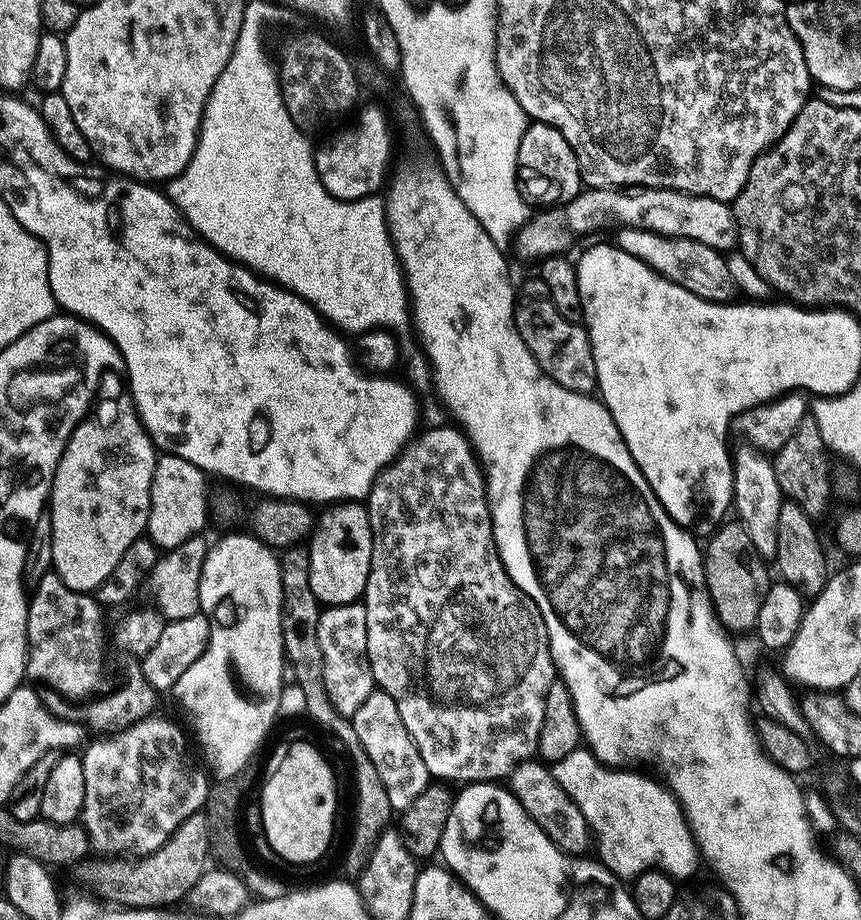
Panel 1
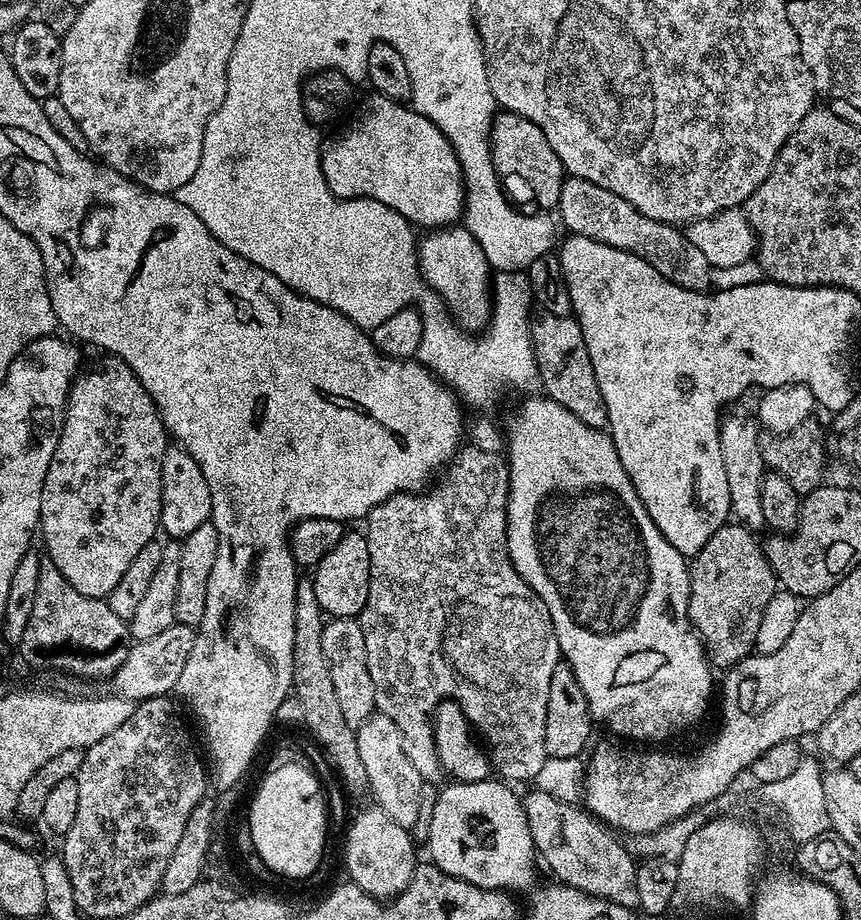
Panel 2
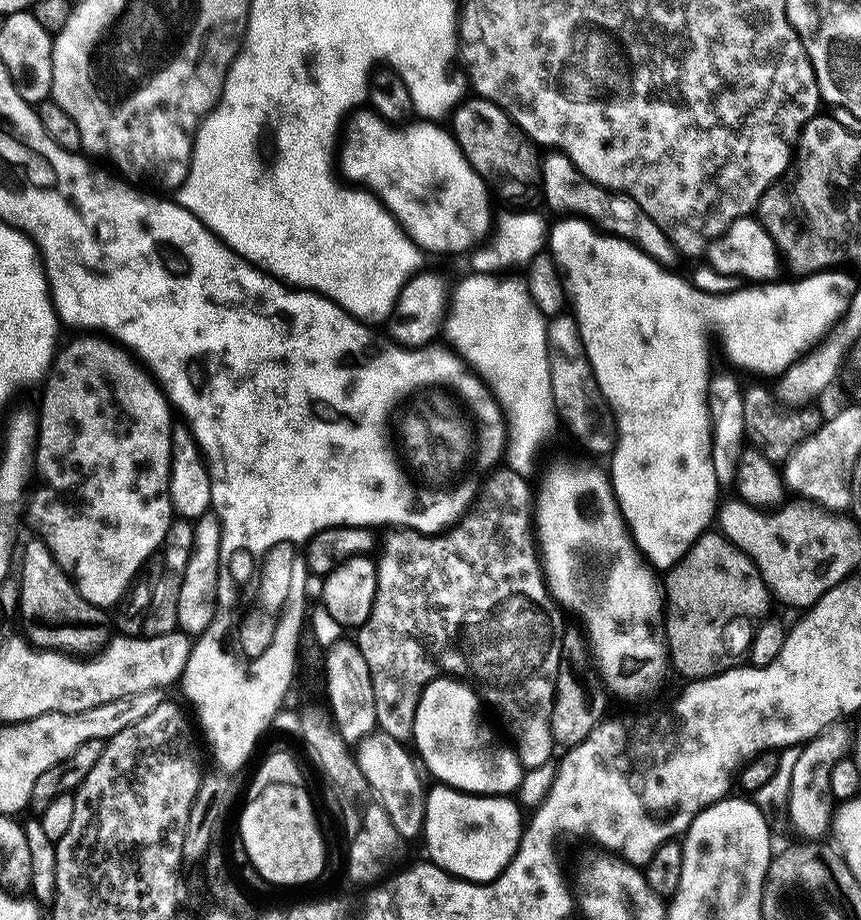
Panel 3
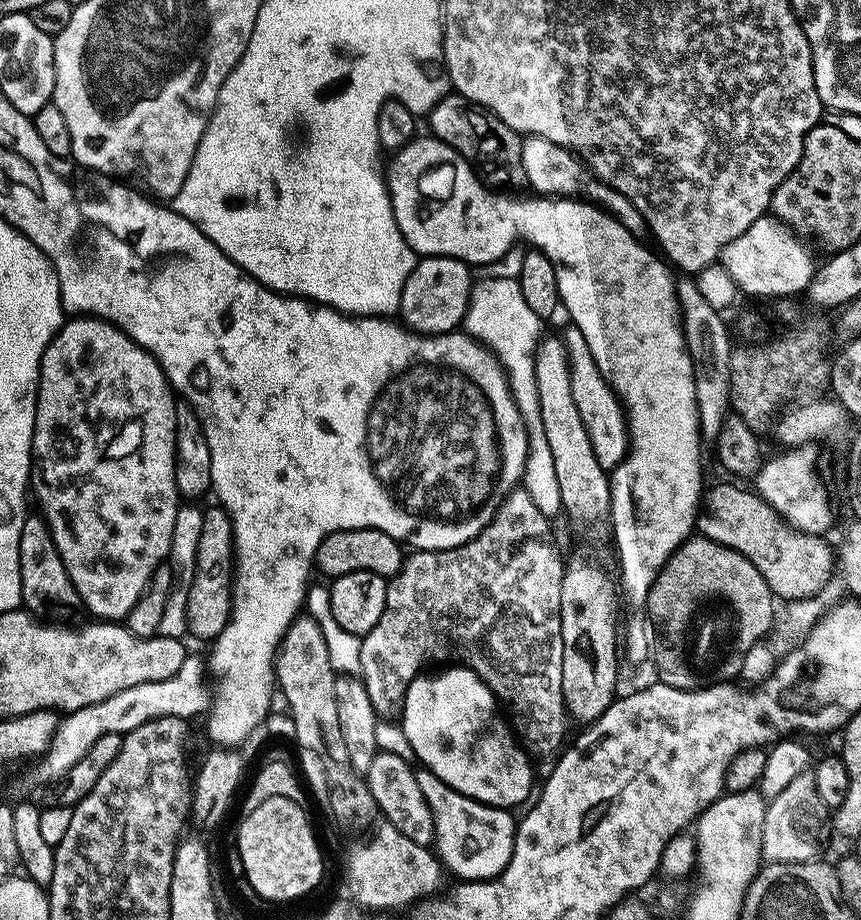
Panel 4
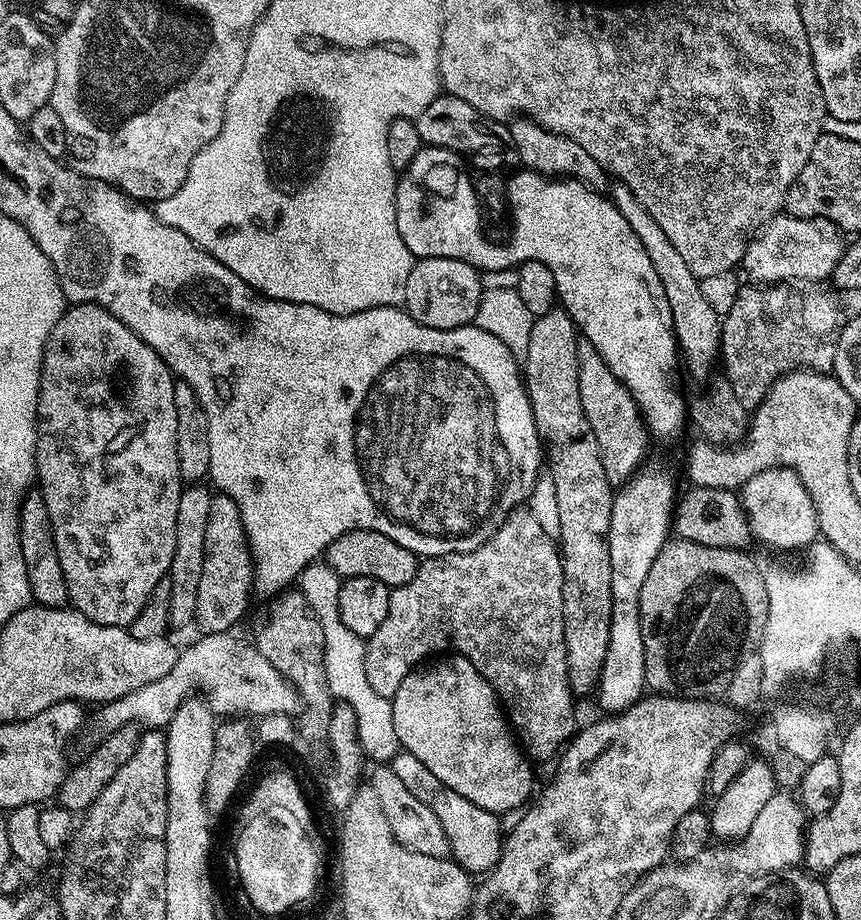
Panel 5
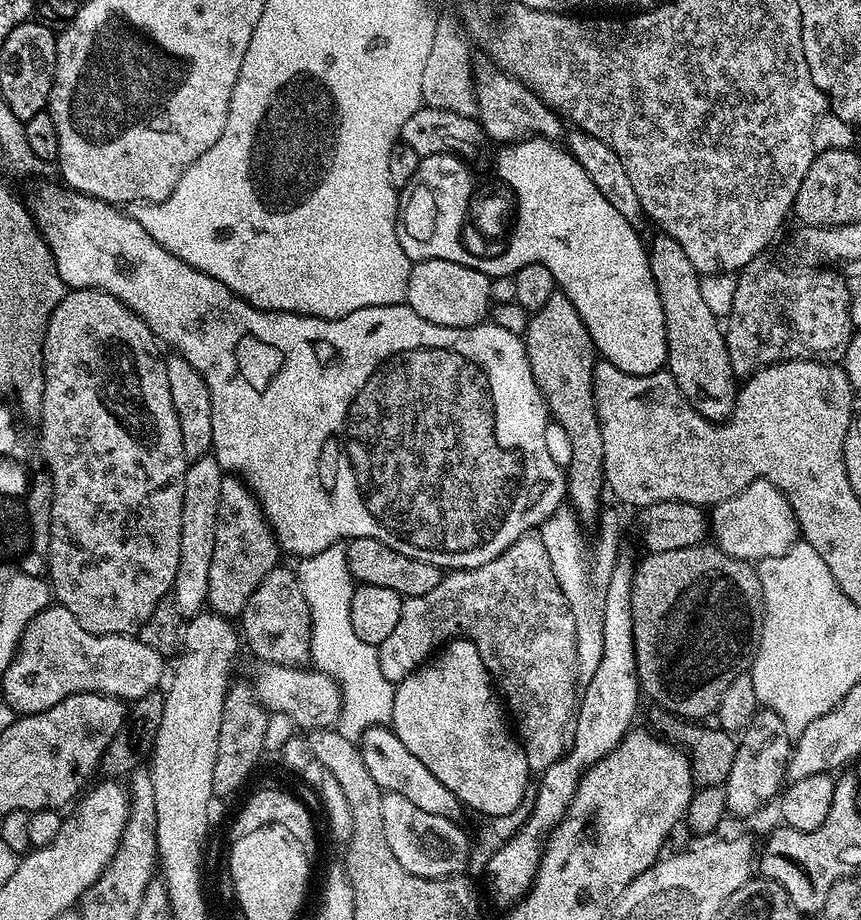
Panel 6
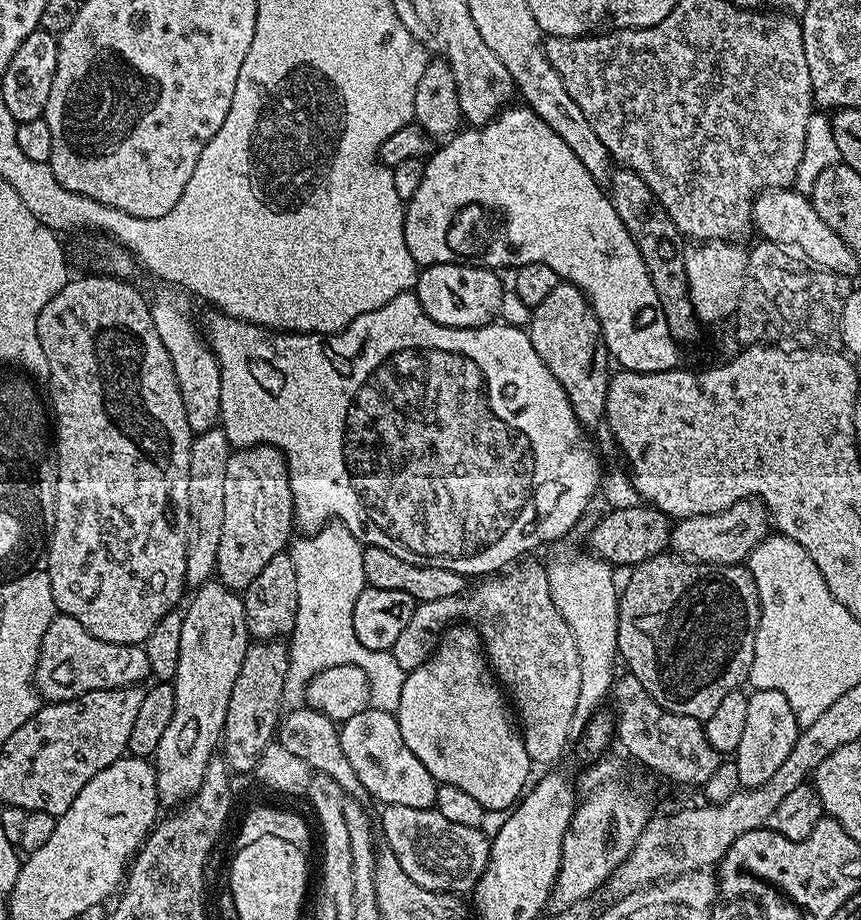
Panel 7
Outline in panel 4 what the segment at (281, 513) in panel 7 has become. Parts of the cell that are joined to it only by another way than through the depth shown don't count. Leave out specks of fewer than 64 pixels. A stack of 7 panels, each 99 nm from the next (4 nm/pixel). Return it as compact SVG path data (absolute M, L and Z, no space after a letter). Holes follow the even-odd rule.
M219 506L205 507L202 518L202 538L198 538L198 558L194 566L192 583L188 585L186 622L188 631L200 640L211 642L226 626L232 609L232 574L234 549L232 546L232 520Z

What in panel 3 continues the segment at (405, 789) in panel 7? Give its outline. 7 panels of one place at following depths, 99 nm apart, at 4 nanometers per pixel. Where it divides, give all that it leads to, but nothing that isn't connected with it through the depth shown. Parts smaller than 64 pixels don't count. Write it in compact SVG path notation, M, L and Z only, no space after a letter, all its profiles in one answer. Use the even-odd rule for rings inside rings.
M433 783L424 797L424 831L422 841L428 847L427 859L460 880L472 880L486 884L496 876L512 859L520 845L525 821L520 820L520 808L508 796L481 796L474 792L460 792L447 784Z

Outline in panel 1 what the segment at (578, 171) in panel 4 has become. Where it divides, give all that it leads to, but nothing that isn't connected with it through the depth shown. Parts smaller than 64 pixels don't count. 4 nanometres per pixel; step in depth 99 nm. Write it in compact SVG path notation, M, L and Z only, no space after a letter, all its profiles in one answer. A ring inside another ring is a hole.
M617 227L614 243L617 248L626 254L638 258L649 264L654 271L662 274L670 282L690 290L703 300L728 302L737 295L734 281L730 278L730 270L725 253L714 250L710 246L702 246L702 242L694 242L690 238L678 238L677 236L663 236L650 230L641 228Z

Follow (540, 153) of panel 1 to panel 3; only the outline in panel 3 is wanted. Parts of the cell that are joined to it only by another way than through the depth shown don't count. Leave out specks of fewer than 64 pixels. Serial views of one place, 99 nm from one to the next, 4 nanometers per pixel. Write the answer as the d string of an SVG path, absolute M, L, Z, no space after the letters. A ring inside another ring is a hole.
M468 98L457 107L450 118L450 131L470 166L484 179L493 193L504 200L528 200L541 191L540 162L536 156L537 145L533 144L512 119L489 100Z

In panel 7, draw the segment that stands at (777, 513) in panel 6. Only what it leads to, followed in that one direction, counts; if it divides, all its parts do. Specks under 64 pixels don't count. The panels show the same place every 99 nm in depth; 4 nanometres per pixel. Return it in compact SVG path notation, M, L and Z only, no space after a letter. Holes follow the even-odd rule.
M740 500L734 506L722 510L718 514L702 514L694 518L676 520L670 541L670 548L675 555L689 560L695 560L697 564L744 564L748 555L754 550L754 546L761 544L770 534L770 517L768 509L761 501Z

